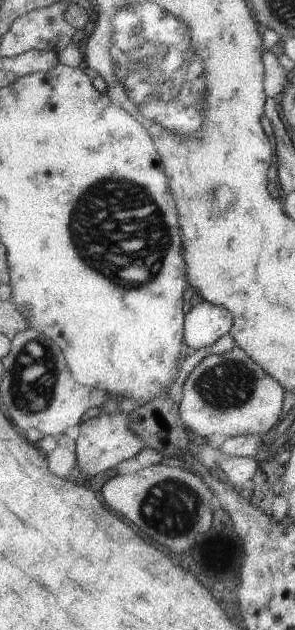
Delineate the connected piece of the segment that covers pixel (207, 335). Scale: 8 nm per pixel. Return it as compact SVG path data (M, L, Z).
M209 300L195 305L187 314L186 340L194 350L214 346L235 327L232 310Z

